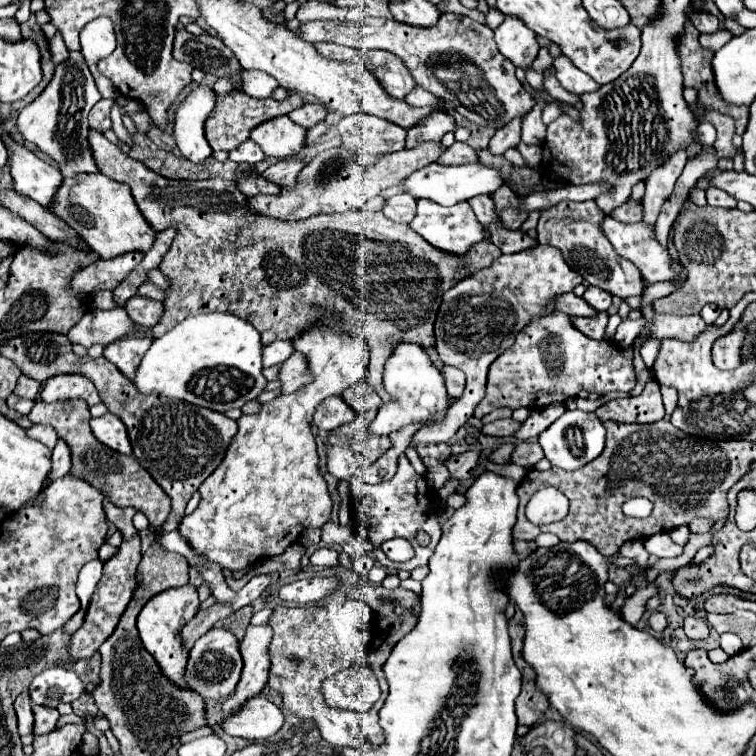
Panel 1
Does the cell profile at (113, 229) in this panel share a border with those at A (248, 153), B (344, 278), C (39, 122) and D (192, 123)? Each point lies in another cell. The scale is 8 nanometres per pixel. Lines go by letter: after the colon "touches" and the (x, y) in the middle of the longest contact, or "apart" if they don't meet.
A: apart
B: touches (132, 198)
C: touches (80, 173)
D: apart

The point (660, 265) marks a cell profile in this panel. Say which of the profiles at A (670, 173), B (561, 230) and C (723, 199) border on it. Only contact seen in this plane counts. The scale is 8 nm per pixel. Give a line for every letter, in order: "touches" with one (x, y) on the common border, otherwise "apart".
A: touches (647, 224)
B: touches (618, 253)
C: apart

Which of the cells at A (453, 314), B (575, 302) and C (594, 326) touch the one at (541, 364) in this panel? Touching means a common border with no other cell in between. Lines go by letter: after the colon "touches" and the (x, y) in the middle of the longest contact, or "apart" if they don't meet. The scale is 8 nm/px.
A: touches (505, 350)
B: touches (563, 312)
C: touches (583, 332)

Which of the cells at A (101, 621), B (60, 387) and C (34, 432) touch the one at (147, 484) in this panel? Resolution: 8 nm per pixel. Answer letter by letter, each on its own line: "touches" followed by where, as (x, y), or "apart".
A: touches (111, 502)
B: touches (66, 398)
C: touches (49, 425)

